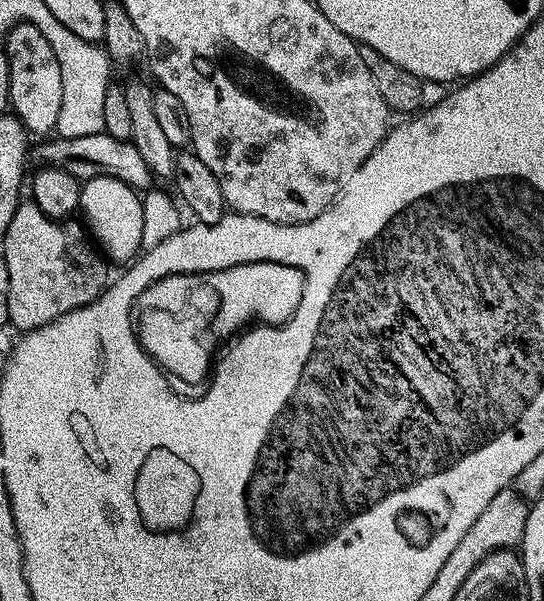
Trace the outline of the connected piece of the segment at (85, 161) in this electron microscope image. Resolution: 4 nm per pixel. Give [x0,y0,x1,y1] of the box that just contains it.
[39,131,153,189]

